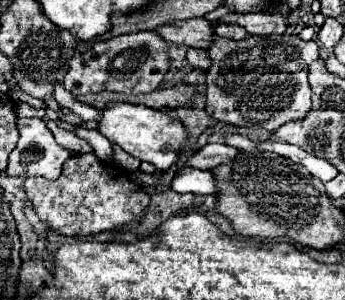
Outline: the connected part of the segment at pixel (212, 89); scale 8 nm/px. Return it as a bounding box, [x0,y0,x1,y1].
[207,35,319,131]

